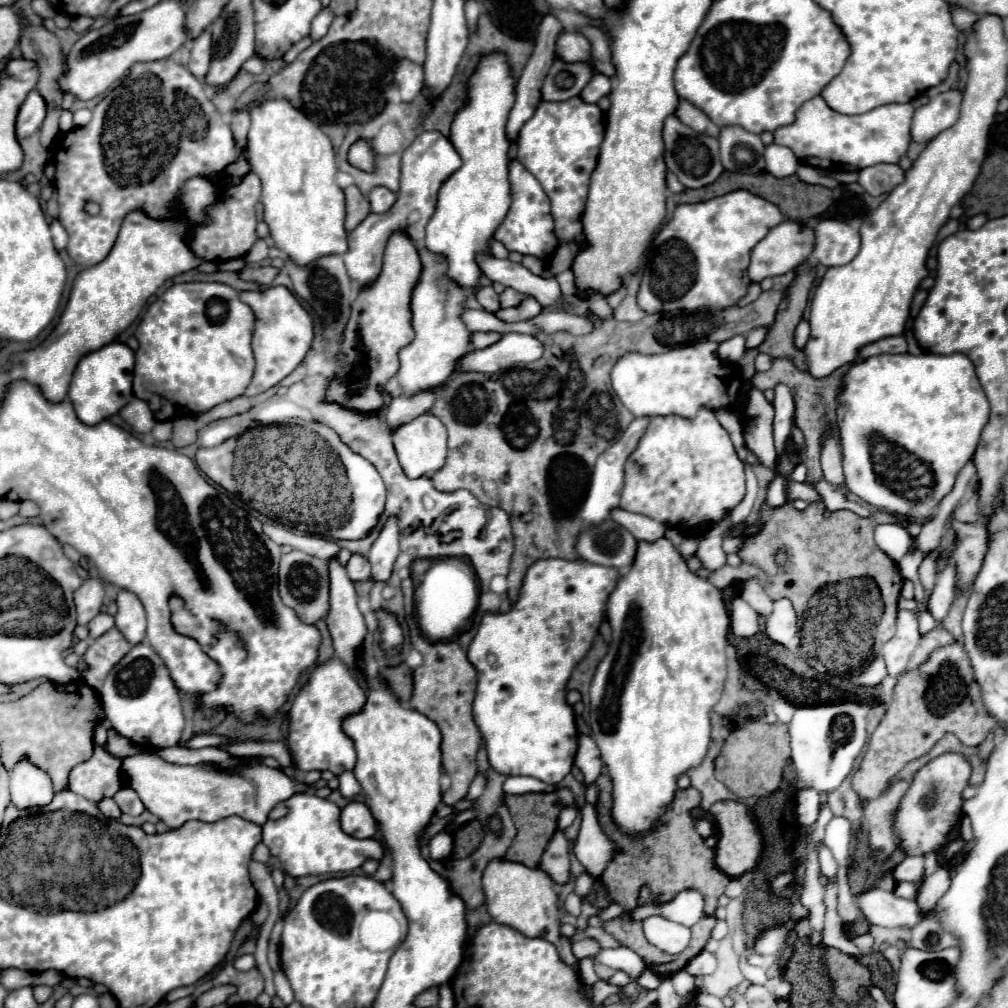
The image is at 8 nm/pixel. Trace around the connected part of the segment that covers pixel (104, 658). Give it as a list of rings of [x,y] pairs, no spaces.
[[[116,628],[108,630],[86,650],[84,662],[90,666],[90,670],[82,672],[80,676],[84,678],[84,682],[88,682],[88,686],[100,690],[106,674],[130,652],[130,648],[132,644]]]

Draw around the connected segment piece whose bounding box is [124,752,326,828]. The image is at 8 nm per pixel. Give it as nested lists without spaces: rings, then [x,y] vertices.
[[[154,752],[128,756],[124,760],[124,772],[130,778],[130,786],[140,794],[146,810],[158,816],[168,828],[180,828],[188,820],[216,822],[234,814],[262,826],[278,802],[286,802],[294,794],[304,794],[326,786],[326,780],[318,780],[312,786],[304,784],[286,776],[282,770],[262,766],[256,760],[250,760],[244,768],[234,768],[228,772],[212,764],[176,766],[162,760]]]

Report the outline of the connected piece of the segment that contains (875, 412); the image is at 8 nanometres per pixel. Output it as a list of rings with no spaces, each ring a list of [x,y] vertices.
[[[880,354],[876,358],[868,358],[862,362],[856,362],[850,366],[848,374],[844,376],[844,392],[840,394],[840,406],[838,406],[838,424],[840,424],[840,438],[842,438],[842,464],[844,464],[844,478],[846,486],[852,494],[858,498],[866,500],[868,504],[886,510],[890,514],[902,514],[902,516],[912,516],[912,518],[930,518],[940,500],[952,492],[954,482],[958,472],[964,468],[964,464],[974,456],[980,432],[986,426],[990,418],[990,404],[988,398],[978,382],[978,376],[974,372],[974,364],[970,362],[968,356],[964,354],[950,354],[950,356],[940,356],[940,354]]]

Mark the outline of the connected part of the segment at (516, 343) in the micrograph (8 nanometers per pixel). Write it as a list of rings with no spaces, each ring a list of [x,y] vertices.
[[[504,334],[500,342],[474,350],[460,360],[458,370],[472,370],[472,372],[498,372],[512,368],[520,362],[534,362],[544,354],[544,344],[536,336],[528,334]]]

